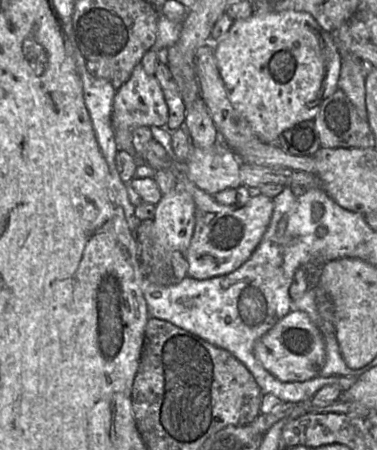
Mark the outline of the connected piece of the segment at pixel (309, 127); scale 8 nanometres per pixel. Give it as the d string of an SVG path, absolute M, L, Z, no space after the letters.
M314 120L299 122L282 132L277 145L294 156L313 156L321 147Z

